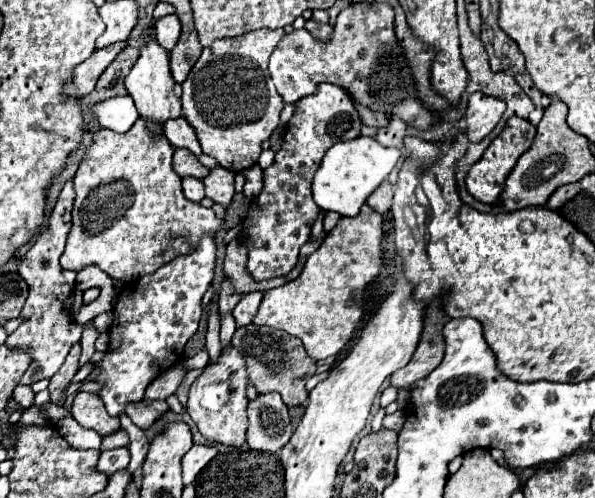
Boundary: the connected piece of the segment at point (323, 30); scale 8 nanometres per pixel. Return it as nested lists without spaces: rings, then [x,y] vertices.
[[[312,24],[312,26],[308,26],[308,28],[310,28],[310,34],[312,34],[316,40],[328,42],[330,36],[332,36],[332,26],[330,26],[330,24]]]

